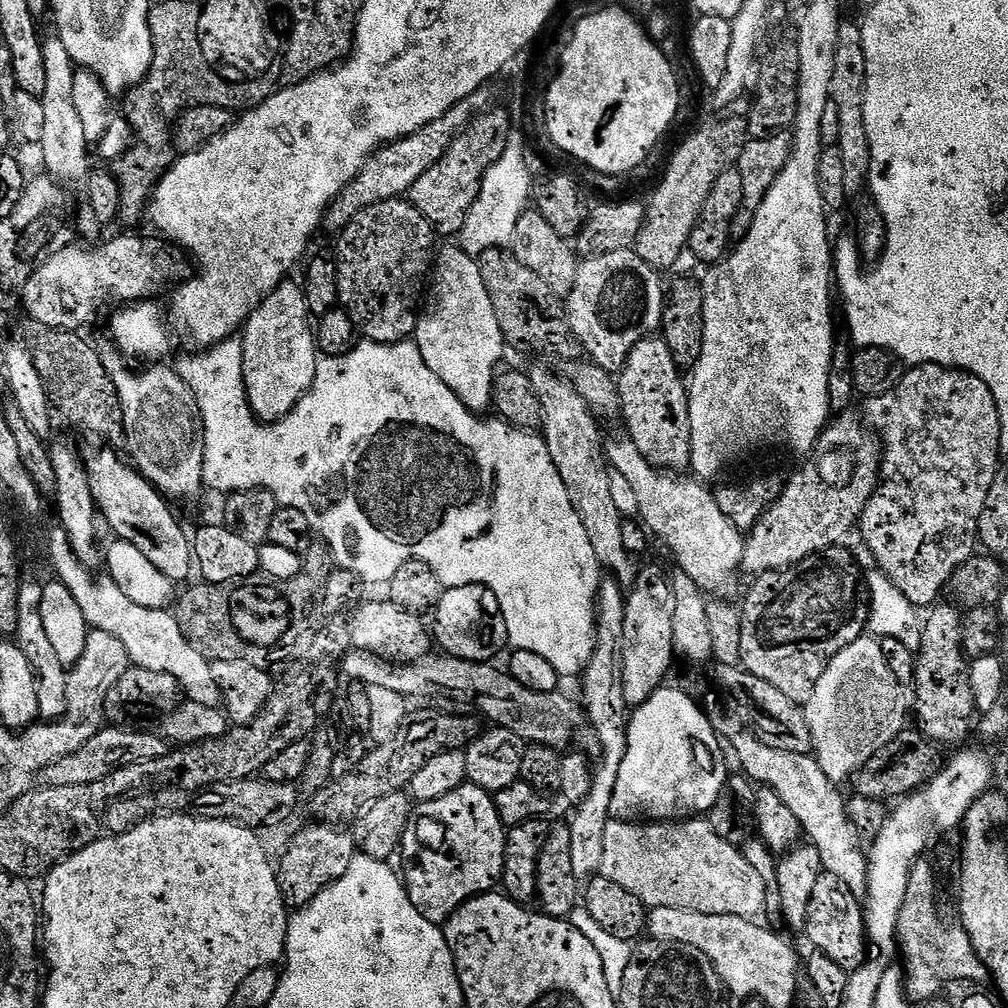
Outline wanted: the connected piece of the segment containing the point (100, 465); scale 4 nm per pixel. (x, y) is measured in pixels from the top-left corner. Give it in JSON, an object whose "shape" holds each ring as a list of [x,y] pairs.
{"shape":[[[112,446],[83,449],[84,465],[90,478],[90,490],[94,494],[99,515],[116,531],[119,539],[130,542],[174,582],[184,580],[194,572],[192,540],[184,533],[182,525],[172,513],[173,505],[157,492],[156,487],[141,476],[127,459],[119,456]]]}

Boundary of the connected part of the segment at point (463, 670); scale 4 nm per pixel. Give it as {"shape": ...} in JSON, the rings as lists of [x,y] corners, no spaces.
{"shape":[[[352,650],[349,653],[342,660],[345,677],[348,675],[350,679],[357,680],[368,688],[382,686],[385,690],[394,690],[405,698],[412,698],[412,695],[432,696],[435,692],[441,692],[444,696],[453,696],[456,700],[476,704],[475,711],[485,721],[493,720],[493,725],[518,734],[518,738],[528,744],[545,744],[557,750],[568,750],[583,734],[584,726],[586,730],[585,709],[577,701],[576,705],[570,697],[563,696],[563,691],[526,690],[522,682],[509,676],[507,671],[500,669],[499,672],[492,668],[496,666],[488,662],[458,660],[447,654],[439,654],[440,656],[425,658],[419,664],[389,664],[387,660],[380,660],[369,652]]]}

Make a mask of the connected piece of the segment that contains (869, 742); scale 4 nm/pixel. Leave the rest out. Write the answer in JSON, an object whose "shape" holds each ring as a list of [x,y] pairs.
{"shape":[[[861,636],[828,663],[822,678],[818,678],[814,686],[814,694],[807,704],[803,705],[808,725],[812,730],[814,755],[819,760],[822,770],[826,770],[828,777],[837,786],[843,785],[843,780],[851,781],[880,750],[890,746],[890,742],[894,742],[894,738],[898,738],[898,734],[902,734],[909,727],[909,689],[897,678],[894,670],[890,670],[880,640],[871,640],[870,636]]]}

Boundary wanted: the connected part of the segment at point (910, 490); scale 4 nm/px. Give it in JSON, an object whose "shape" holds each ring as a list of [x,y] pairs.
{"shape":[[[918,364],[909,367],[904,377],[898,382],[894,390],[890,390],[881,396],[870,396],[863,401],[867,423],[874,429],[877,437],[882,438],[882,467],[880,470],[880,486],[872,495],[863,515],[860,516],[858,532],[864,535],[868,548],[872,551],[874,559],[880,563],[880,568],[892,579],[892,584],[899,595],[907,598],[917,609],[924,610],[935,605],[940,596],[940,591],[947,589],[952,582],[953,574],[960,569],[970,557],[977,555],[978,537],[980,534],[980,519],[984,509],[988,507],[988,495],[994,486],[994,478],[1001,471],[1000,468],[1000,433],[1002,421],[1000,411],[996,405],[994,394],[982,378],[978,378],[973,372],[962,372],[959,368],[944,368],[941,364]]]}

